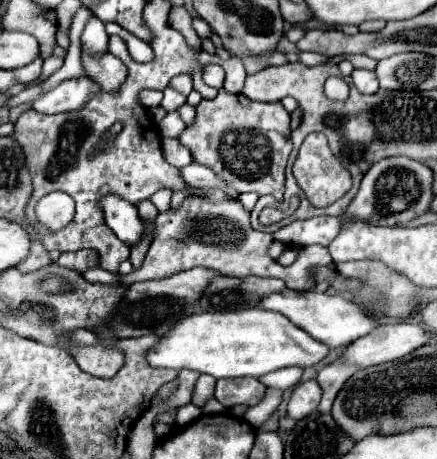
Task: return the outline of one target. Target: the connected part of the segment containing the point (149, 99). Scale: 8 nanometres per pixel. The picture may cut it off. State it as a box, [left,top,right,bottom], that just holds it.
[140,90,162,108]

